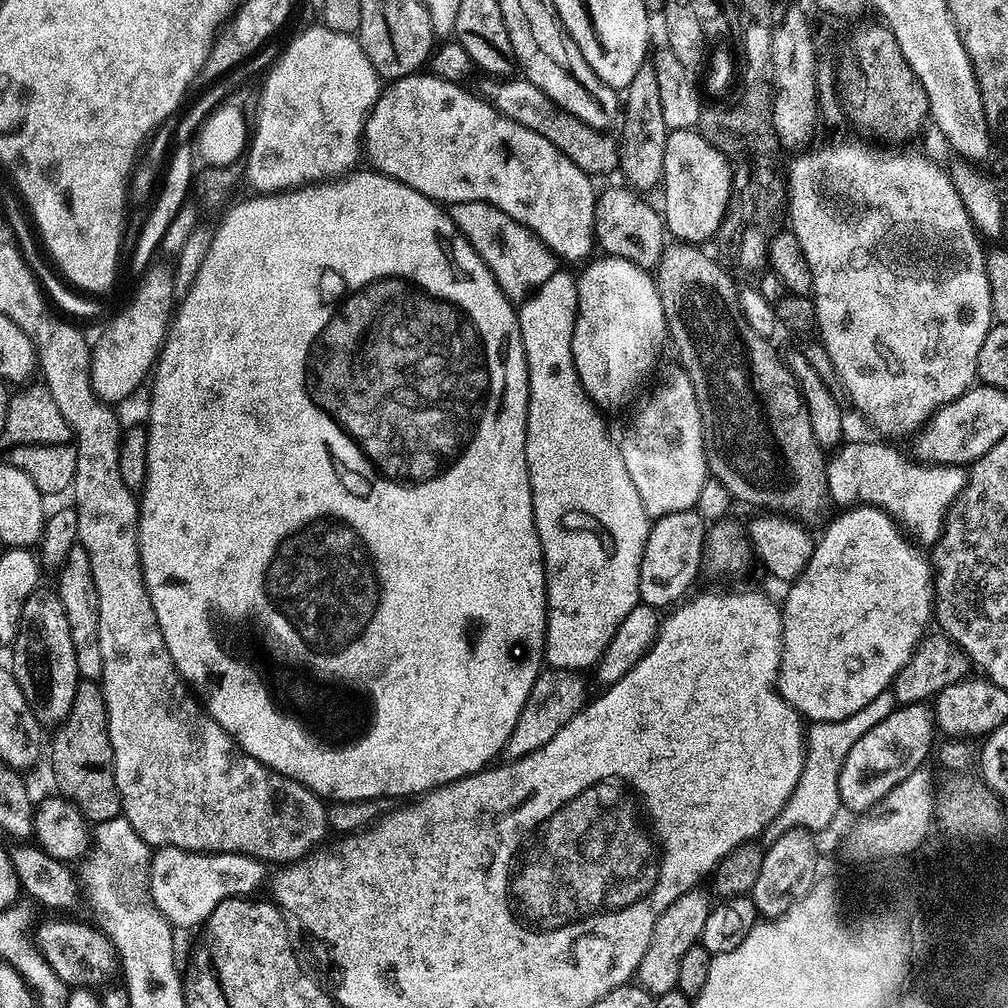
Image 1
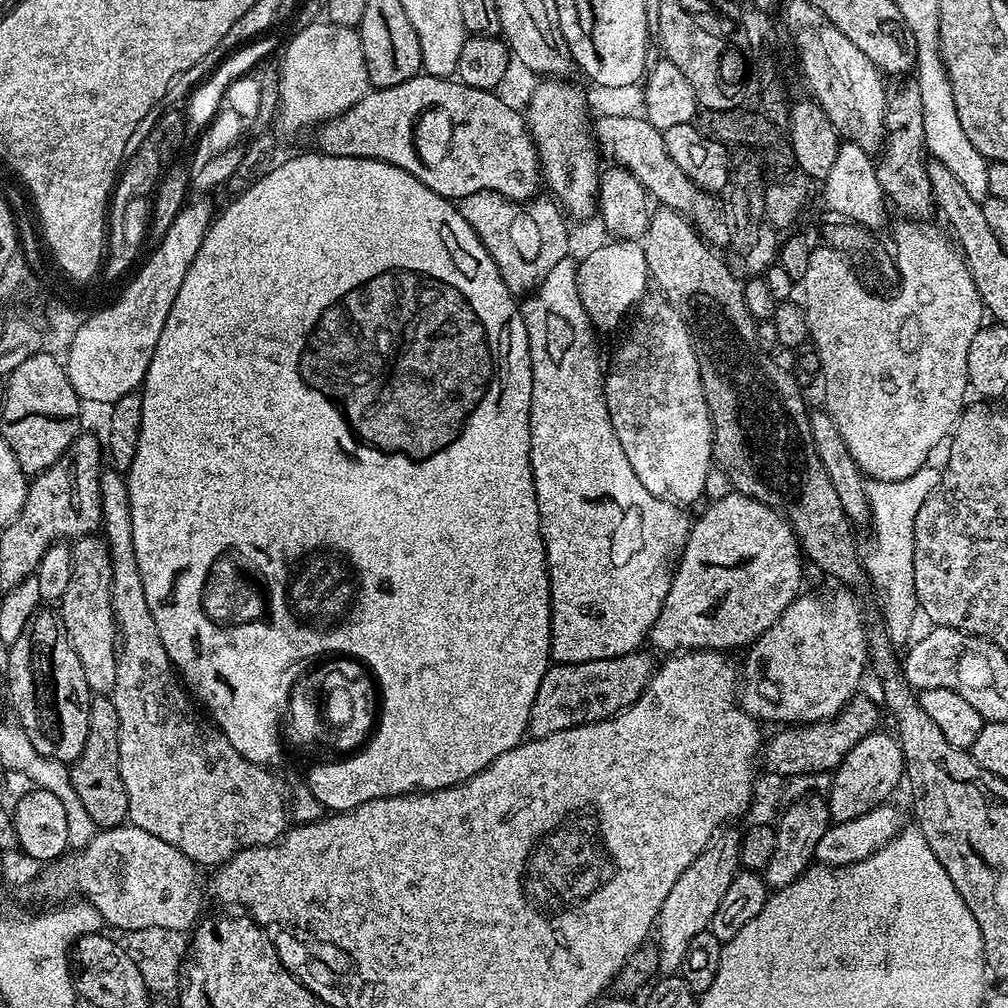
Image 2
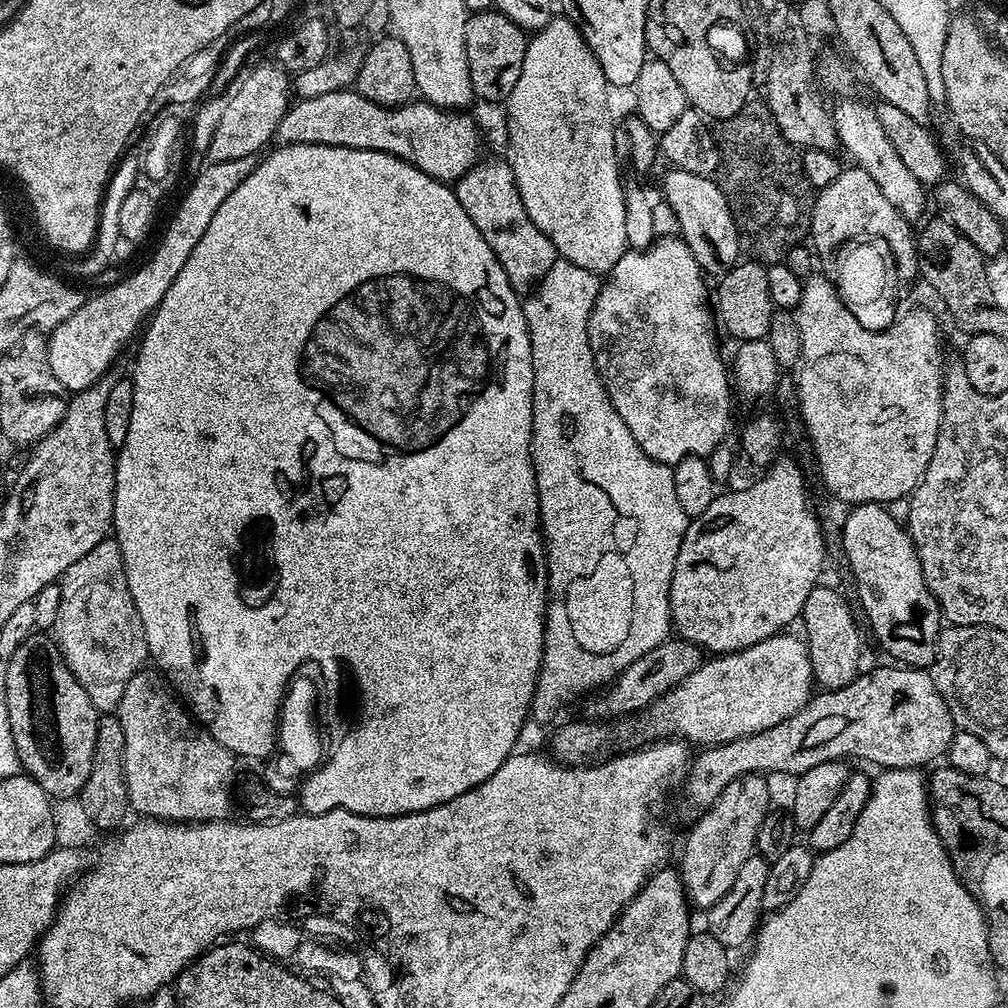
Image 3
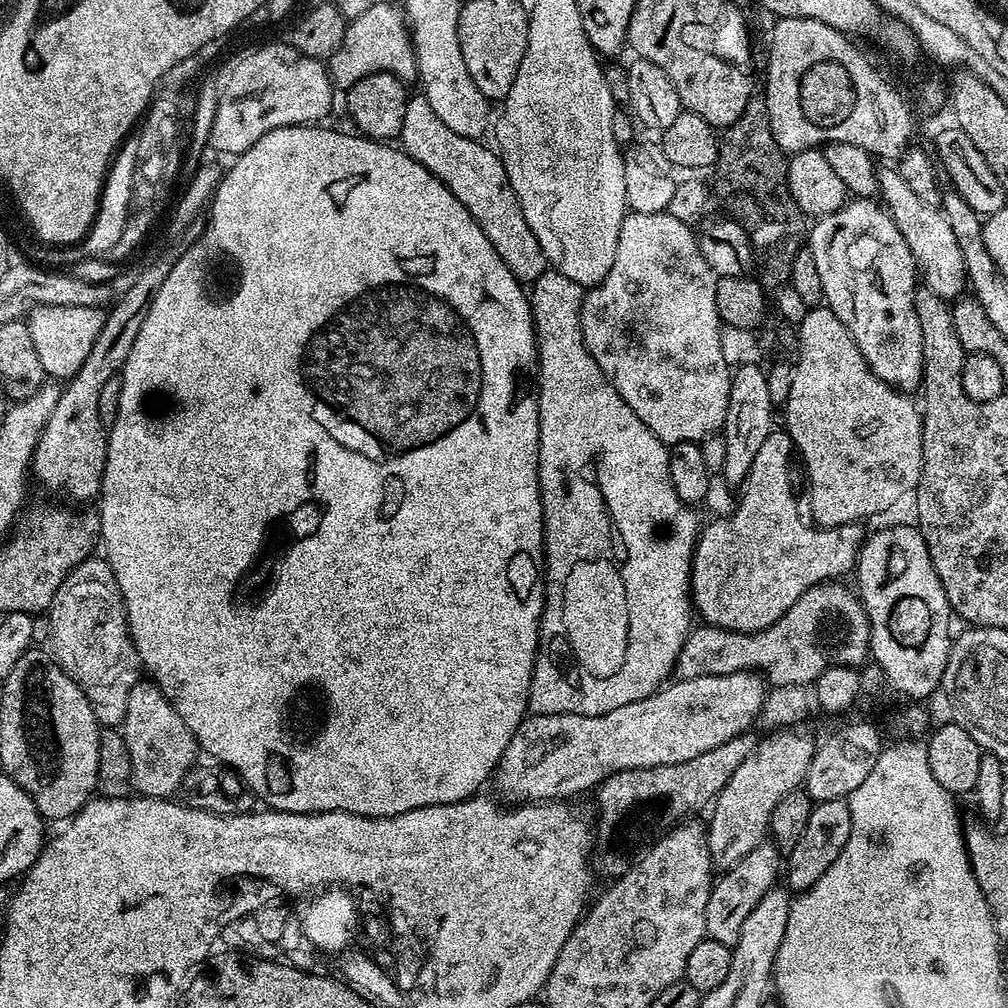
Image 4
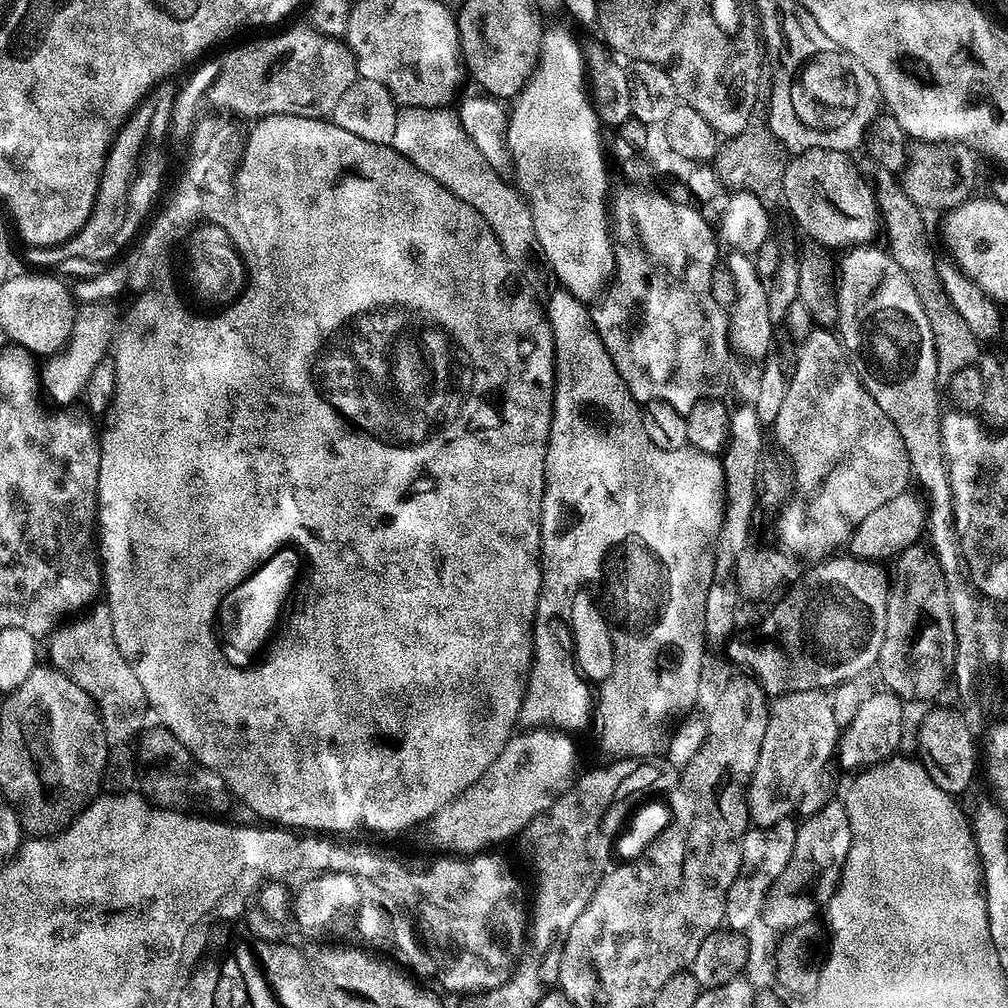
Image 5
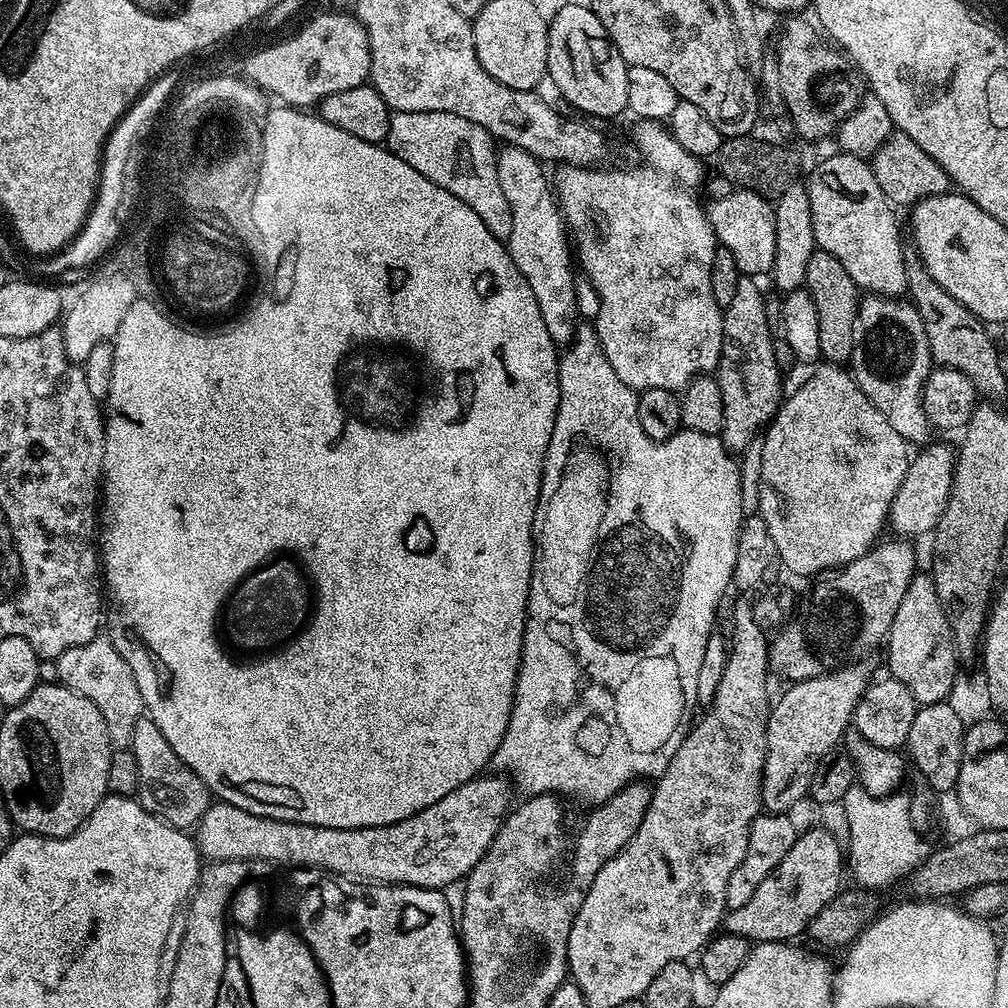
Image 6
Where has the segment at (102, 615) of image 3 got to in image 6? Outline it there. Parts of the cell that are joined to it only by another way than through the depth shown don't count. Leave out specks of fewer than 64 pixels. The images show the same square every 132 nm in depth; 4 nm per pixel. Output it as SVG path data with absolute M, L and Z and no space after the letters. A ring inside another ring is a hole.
M97 634L90 642L66 650L55 660L60 675L59 683L82 694L82 698L90 698L90 702L98 706L98 714L102 714L102 722L106 722L106 734L113 749L131 749L134 725L145 715L146 709L138 682L130 666L126 666L126 658L118 654L111 639L107 635Z

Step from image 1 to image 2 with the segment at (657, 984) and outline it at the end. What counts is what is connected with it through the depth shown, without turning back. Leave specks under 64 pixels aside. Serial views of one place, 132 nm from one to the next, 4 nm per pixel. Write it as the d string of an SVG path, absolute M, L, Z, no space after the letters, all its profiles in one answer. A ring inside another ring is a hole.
M724 830L708 841L706 850L686 866L682 878L674 882L670 894L666 894L666 902L662 902L660 915L656 917L654 925L654 947L658 968L664 974L679 973L682 958L686 954L686 946L696 935L709 931L714 910L722 903L730 882L734 882L740 866L740 838L732 830Z

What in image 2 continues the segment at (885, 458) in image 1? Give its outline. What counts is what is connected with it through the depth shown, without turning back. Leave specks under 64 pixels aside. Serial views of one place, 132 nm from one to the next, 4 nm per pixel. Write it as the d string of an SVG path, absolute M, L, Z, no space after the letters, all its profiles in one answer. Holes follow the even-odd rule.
M927 464L914 472L909 478L896 480L869 479L865 483L869 506L870 522L874 524L874 550L864 554L862 563L865 567L869 585L872 584L874 594L880 608L880 618L890 638L891 648L897 656L903 658L914 646L918 646L923 639L930 634L936 625L930 614L927 614L917 598L917 590L914 587L914 519L918 510L934 489L940 484L941 471L932 464Z

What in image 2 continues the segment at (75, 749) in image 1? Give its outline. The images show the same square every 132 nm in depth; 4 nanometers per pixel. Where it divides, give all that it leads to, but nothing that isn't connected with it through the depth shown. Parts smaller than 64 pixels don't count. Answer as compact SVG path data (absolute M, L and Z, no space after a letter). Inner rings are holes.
M96 694L88 701L88 729L82 752L70 765L74 794L78 794L86 814L97 829L116 828L128 820L128 795L122 786L120 755L118 754L118 710L114 710L111 695Z

